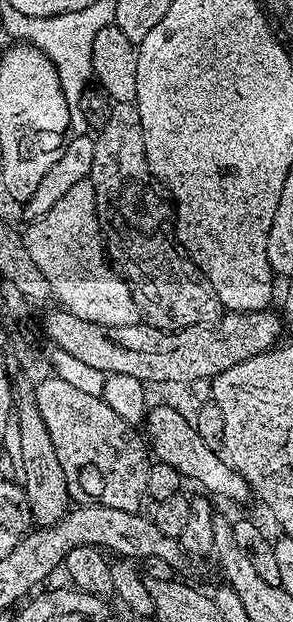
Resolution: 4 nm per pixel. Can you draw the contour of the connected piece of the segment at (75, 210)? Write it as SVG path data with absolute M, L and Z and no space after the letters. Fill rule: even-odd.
M88 179L77 183L77 187L70 189L61 203L53 207L53 211L25 229L27 250L33 263L37 263L51 284L52 294L56 298L59 296L58 302L62 308L81 319L102 325L125 327L140 324L141 314L137 303L131 298L130 284L107 266L107 257L103 254L103 237L99 234L99 221L101 225L96 182Z

